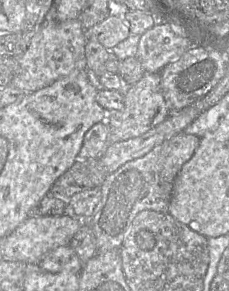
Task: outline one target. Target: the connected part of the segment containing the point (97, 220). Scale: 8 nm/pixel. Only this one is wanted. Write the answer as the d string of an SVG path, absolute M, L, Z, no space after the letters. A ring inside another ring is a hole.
M181 132L181 133L173 136L172 138L164 141L163 143L155 146L150 152L148 152L143 157L131 160L131 161L125 163L123 166L121 166L115 172L107 175L104 182L100 186L101 200L100 200L99 204L97 205L94 214L92 215L92 217L89 220L83 220L84 222L88 222L94 231L94 234L96 237L97 253L105 253L110 250L120 250L123 240L125 238L125 235L126 235L127 231L129 230L133 219L139 212L141 212L143 210L154 210L154 211L162 212L162 213L168 212L170 200L171 200L171 196L172 196L172 191L174 188L175 178L176 178L177 174L179 173L180 169L182 168L182 166L192 158L196 149L199 146L199 143L200 143L200 137L198 137L196 135L186 134L184 132Z

